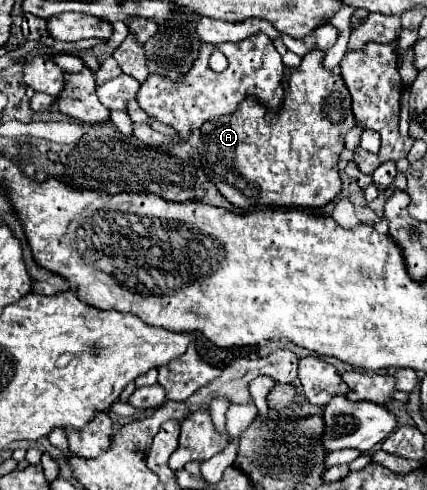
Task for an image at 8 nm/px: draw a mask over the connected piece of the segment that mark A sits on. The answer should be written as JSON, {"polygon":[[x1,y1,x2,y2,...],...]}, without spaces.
{"polygon":[[312,49,302,57,302,63,290,71,284,81,284,99,280,111,270,111,256,97,246,97,238,109,226,117,206,121,200,131,198,153,206,175,214,181,218,191,242,209,262,207,324,207,342,189,338,175,338,155,344,149,344,135,354,127,352,99,340,71,322,65,324,51]]}

